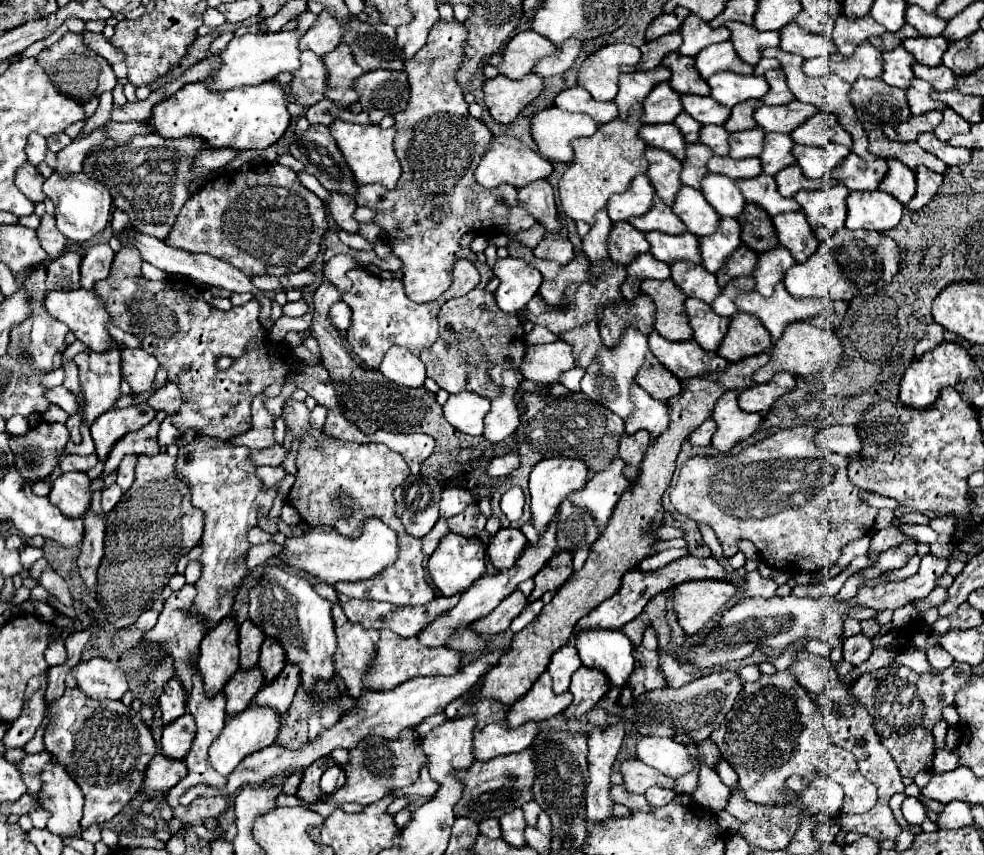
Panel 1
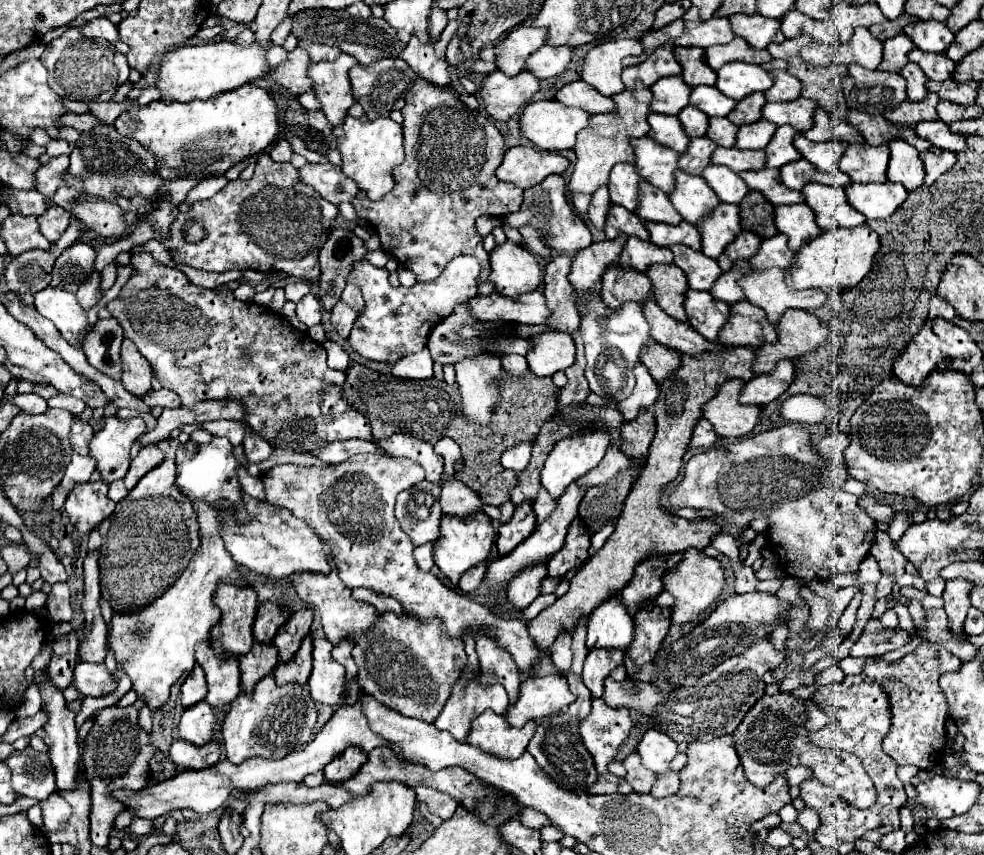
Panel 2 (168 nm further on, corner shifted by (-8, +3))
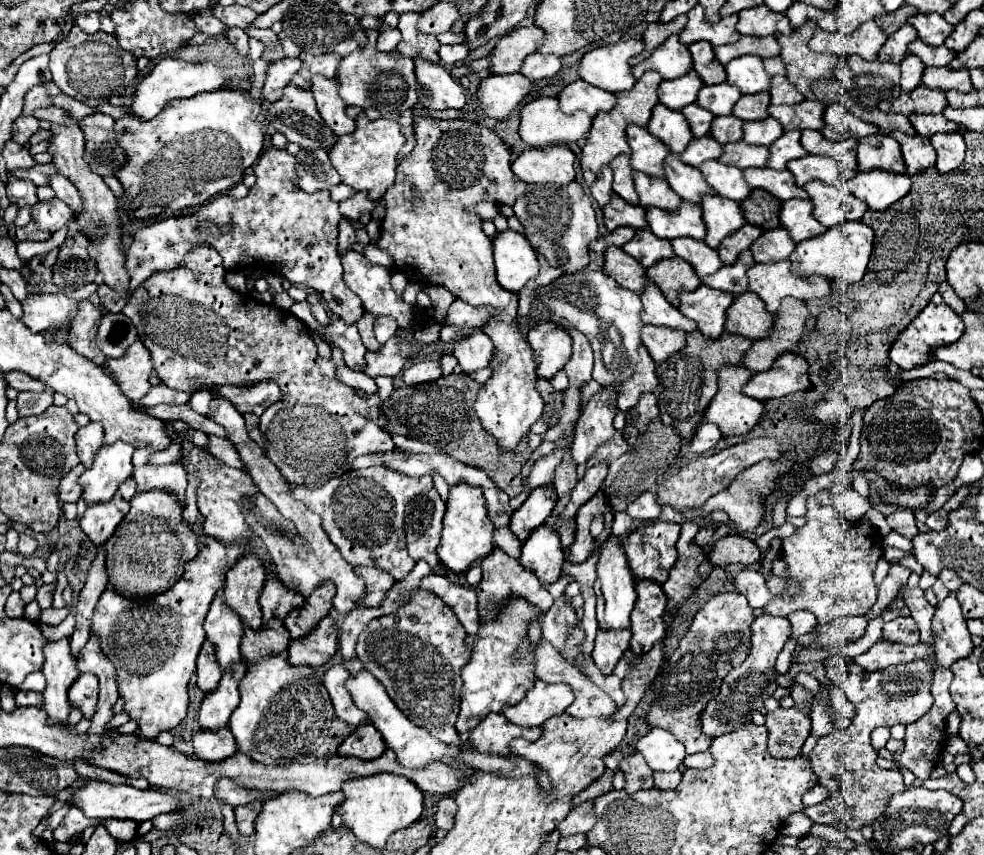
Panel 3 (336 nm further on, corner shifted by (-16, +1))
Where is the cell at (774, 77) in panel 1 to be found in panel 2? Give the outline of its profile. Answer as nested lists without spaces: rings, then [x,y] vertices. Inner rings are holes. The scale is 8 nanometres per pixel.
[[[772,71],[770,73],[774,79],[774,85],[764,93],[767,102],[794,101],[800,97],[802,83],[796,81],[788,71]]]

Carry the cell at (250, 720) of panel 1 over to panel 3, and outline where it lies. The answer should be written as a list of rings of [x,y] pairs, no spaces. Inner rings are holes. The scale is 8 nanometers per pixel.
[[[272,655],[272,657],[266,657],[262,659],[260,665],[252,665],[246,673],[246,679],[240,681],[240,705],[234,709],[232,713],[232,733],[236,737],[236,743],[238,743],[238,751],[248,755],[250,759],[256,759],[264,765],[288,765],[292,761],[300,761],[304,759],[306,755],[314,755],[314,757],[322,757],[330,745],[330,739],[328,739],[328,733],[330,733],[330,725],[332,725],[332,719],[334,719],[334,707],[332,707],[332,701],[328,697],[328,691],[324,689],[322,685],[322,671],[312,671],[310,667],[288,667],[288,661],[284,655]]]

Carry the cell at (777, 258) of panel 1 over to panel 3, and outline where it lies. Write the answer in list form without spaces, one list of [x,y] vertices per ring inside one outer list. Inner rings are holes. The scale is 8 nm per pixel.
[[[784,227],[780,229],[772,229],[772,231],[764,231],[760,235],[760,239],[756,239],[756,243],[752,243],[750,251],[754,255],[756,263],[776,263],[776,261],[784,261],[790,257],[790,253],[794,251],[794,243],[788,235],[788,231]]]

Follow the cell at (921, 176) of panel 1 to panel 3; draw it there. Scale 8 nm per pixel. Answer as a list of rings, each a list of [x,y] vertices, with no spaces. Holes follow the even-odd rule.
[[[962,133],[932,135],[930,143],[938,155],[938,161],[936,161],[938,171],[954,171],[964,163],[966,145],[962,139]]]

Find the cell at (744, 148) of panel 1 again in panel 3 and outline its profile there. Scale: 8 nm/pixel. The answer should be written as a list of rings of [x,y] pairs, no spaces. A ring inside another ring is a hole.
[[[768,117],[768,119],[762,119],[762,121],[748,121],[744,123],[744,141],[748,145],[764,145],[764,147],[770,147],[776,139],[782,137],[782,125]]]

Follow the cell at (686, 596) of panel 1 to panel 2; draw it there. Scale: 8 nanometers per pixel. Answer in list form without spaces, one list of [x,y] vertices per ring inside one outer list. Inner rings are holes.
[[[686,549],[684,561],[676,565],[668,577],[664,577],[664,591],[672,593],[674,607],[672,607],[672,623],[686,623],[694,621],[702,615],[706,615],[712,607],[712,603],[718,599],[718,595],[724,589],[724,571],[720,567],[718,559],[712,559],[702,553],[702,549]]]

